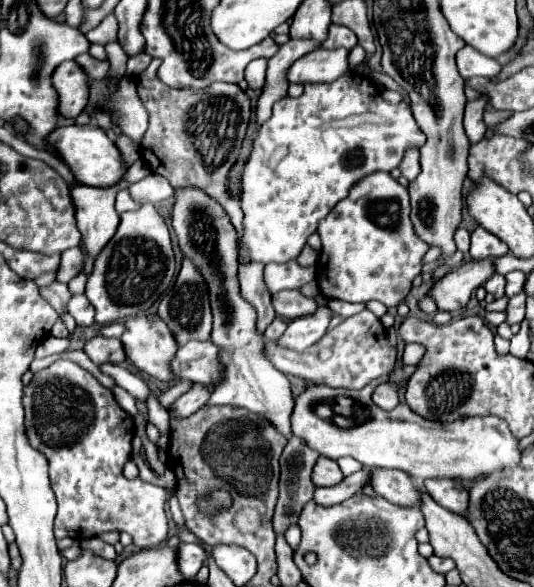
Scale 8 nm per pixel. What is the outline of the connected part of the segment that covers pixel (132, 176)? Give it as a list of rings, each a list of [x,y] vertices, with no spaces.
[[[140,158],[127,169],[121,181],[112,187],[88,187],[88,185],[80,185],[80,183],[72,185],[72,199],[74,199],[74,205],[78,205],[76,221],[78,221],[78,229],[82,233],[82,247],[86,251],[86,255],[96,259],[100,255],[100,251],[106,247],[106,243],[114,237],[116,227],[120,223],[120,217],[114,209],[114,197],[120,190],[128,189],[132,184],[140,181],[144,177],[144,168],[145,177],[147,177],[151,171],[145,161]]]

